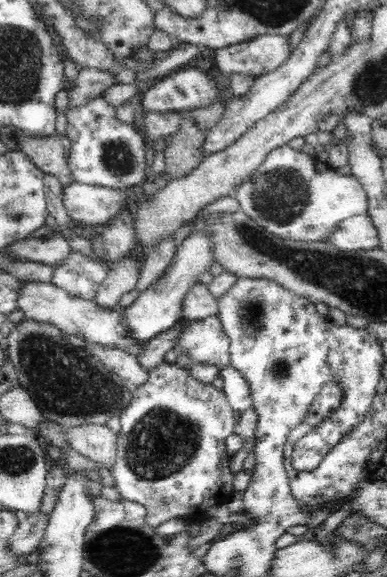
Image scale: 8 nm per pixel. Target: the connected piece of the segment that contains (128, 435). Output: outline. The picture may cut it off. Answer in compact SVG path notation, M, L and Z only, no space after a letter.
M163 361L159 366L149 371L145 384L141 384L141 386L132 391L129 404L121 410L119 416L121 430L117 436L117 449L111 465L111 473L115 478L115 482L117 482L117 490L125 498L125 501L141 504L147 510L147 522L149 525L156 528L171 520L171 518L179 518L179 516L187 518L186 522L193 523L193 518L201 518L201 512L209 510L207 506L219 506L223 502L227 504L234 496L234 474L231 472L231 468L229 468L229 460L232 456L227 453L225 440L230 434L233 434L236 421L233 409L231 409L231 405L229 405L223 390L221 391L221 389L216 388L212 384L201 383L187 369L177 366L175 363Z

